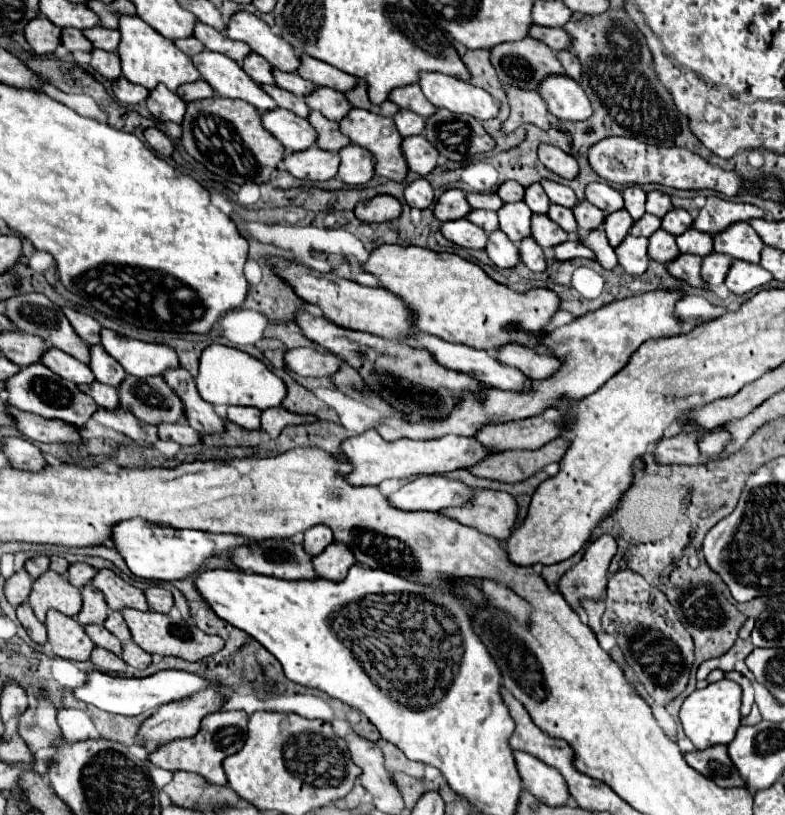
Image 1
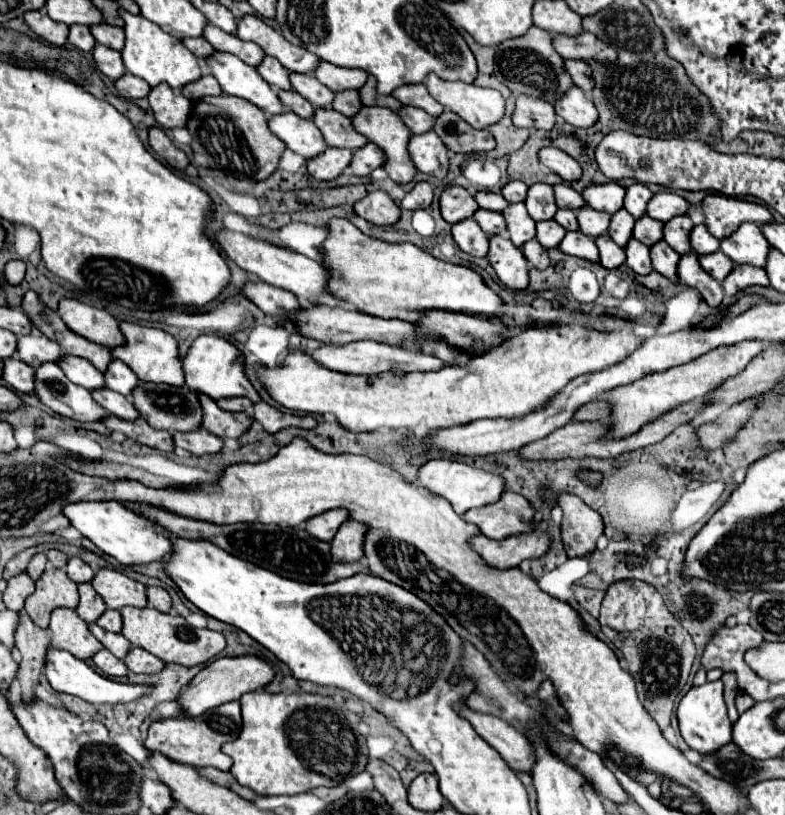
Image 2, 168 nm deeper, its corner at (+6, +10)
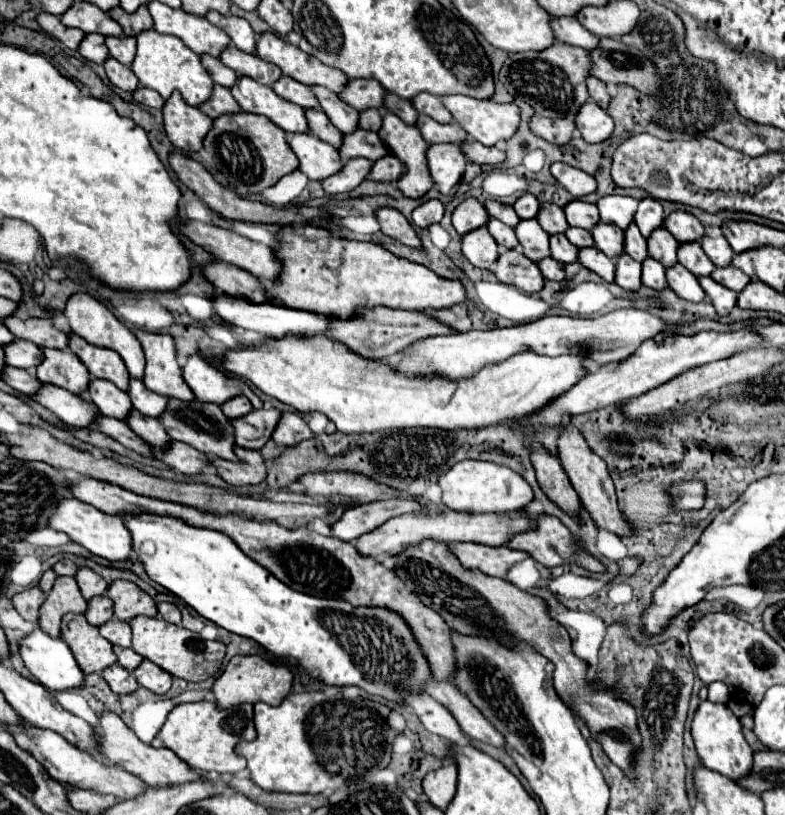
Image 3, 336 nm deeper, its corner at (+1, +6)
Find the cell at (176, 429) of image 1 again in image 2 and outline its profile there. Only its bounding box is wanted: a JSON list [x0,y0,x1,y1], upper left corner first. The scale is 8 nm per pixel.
[173,429,223,455]

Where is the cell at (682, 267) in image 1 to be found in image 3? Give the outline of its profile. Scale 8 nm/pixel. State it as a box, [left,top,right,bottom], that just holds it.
[698,277,738,317]

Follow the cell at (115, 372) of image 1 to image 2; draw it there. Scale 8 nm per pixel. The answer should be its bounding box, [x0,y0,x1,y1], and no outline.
[105,359,139,395]

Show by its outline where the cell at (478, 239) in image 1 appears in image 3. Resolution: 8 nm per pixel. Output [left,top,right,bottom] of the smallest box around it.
[462,229,498,269]

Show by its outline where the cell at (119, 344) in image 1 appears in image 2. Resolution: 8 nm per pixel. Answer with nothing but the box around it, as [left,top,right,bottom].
[109,323,185,385]

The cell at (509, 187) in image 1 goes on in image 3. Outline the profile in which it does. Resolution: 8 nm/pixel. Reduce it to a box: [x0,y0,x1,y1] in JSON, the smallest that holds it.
[514,193,540,219]

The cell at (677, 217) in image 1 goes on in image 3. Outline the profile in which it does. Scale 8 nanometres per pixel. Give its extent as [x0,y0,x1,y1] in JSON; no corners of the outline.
[678,245,716,277]

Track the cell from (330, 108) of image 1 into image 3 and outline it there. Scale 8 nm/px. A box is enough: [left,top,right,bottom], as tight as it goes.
[360,109,382,131]

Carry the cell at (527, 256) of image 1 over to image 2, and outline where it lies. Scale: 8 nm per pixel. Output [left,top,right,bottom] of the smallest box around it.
[521,239,549,269]

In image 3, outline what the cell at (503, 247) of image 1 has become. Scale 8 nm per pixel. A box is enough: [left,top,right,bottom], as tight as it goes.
[494,249,544,293]

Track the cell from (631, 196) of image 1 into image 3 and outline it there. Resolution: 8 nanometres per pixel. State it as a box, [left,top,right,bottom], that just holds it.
[636,197,666,239]

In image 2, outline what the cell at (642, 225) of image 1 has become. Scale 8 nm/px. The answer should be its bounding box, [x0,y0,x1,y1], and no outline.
[633,215,663,245]

